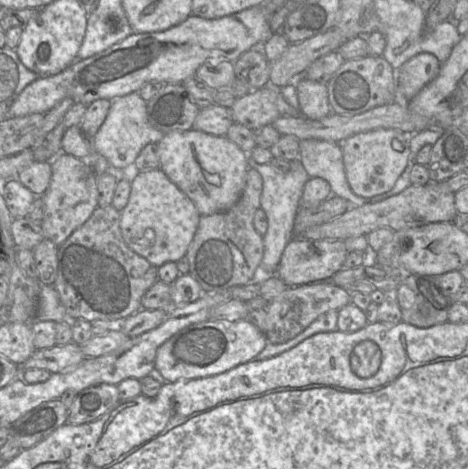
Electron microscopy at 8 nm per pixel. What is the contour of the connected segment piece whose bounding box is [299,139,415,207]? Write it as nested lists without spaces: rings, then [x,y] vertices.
[[[318,139],[300,140],[299,159],[310,177],[325,179],[331,186],[332,194],[348,200],[351,207],[380,202],[402,192],[411,185],[410,172],[415,164],[409,156],[407,167],[391,190],[373,197],[361,197],[351,190],[347,182],[339,143]]]

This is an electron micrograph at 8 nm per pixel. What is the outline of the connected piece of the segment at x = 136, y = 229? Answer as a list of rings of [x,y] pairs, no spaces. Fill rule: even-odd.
[[[160,168],[134,171],[129,173],[129,178],[131,192],[128,203],[120,215],[120,229],[125,243],[131,250],[157,268],[166,262],[177,263],[187,253],[201,215],[192,200]]]

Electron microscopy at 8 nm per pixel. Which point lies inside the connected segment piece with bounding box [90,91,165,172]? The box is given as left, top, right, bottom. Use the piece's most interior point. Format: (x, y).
(126, 130)

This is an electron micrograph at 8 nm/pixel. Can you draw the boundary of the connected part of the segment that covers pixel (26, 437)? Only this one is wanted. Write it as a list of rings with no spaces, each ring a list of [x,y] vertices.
[[[60,399],[44,402],[10,424],[9,439],[16,441],[22,449],[33,447],[68,423],[68,413]]]

